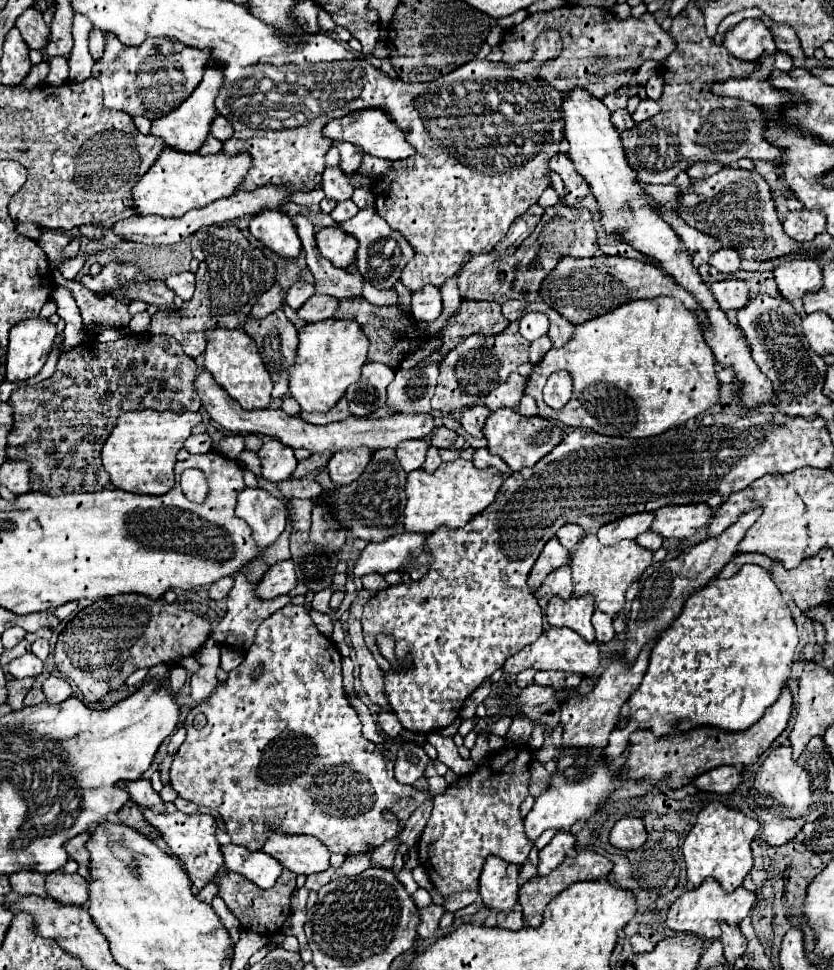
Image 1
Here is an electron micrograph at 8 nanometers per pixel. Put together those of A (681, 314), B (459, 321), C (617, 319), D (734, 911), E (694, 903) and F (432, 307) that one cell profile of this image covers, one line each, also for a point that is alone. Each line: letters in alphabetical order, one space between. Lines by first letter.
A C
B
D E
F

